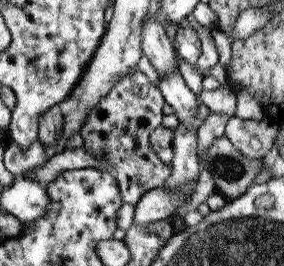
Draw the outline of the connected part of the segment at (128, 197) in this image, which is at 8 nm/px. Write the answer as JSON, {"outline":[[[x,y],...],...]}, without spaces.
{"outline":[[[132,69],[122,80],[109,90],[106,98],[97,104],[96,112],[91,112],[83,122],[79,134],[83,137],[83,147],[101,155],[106,161],[106,170],[120,184],[124,203],[137,203],[147,192],[163,186],[172,176],[172,163],[164,164],[159,155],[151,149],[149,136],[163,120],[165,97],[155,83],[141,71]]]}

